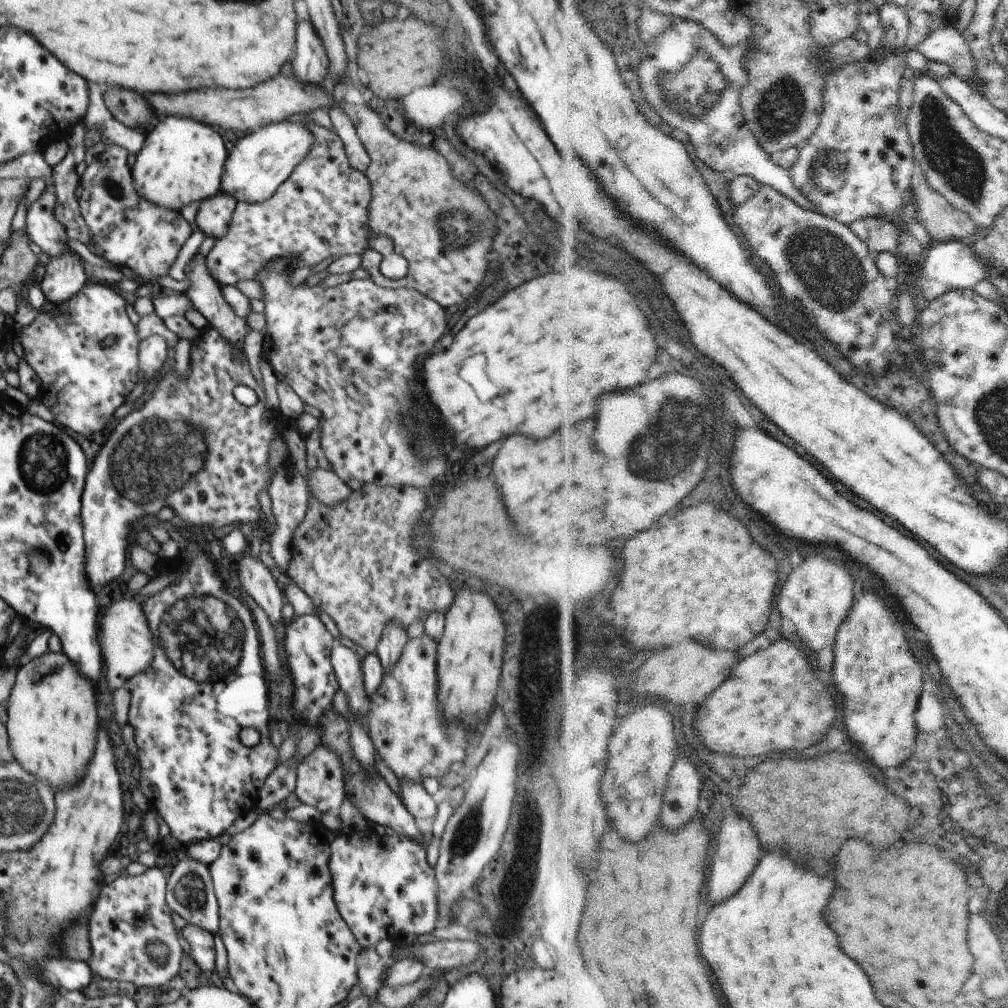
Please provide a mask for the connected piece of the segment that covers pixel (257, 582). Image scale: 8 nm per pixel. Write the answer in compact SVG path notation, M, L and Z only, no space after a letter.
M248 551L239 561L238 576L246 594L266 612L275 628L282 621L282 607L286 603L283 590L278 587L276 573Z

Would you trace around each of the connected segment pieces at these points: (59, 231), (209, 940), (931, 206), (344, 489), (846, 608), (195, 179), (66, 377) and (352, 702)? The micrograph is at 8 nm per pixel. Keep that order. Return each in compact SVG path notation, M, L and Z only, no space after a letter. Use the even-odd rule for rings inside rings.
M43 192L27 210L26 229L31 242L40 246L50 257L60 257L64 253L75 252L68 247L70 239L65 228L54 216L57 194Z
M188 923L183 928L183 935L190 944L190 955L194 962L204 973L213 976L215 970L213 934L199 926Z
M923 170L917 171L921 183L914 189L920 210L920 223L929 231L935 245L966 238L982 228L972 214L955 208L946 196L930 186Z
M319 466L307 470L307 485L311 497L316 497L331 507L335 507L340 501L347 499L352 492L346 482L332 469L326 470Z
M812 555L802 564L794 566L794 571L786 582L786 590L781 592L776 605L782 616L797 626L799 638L812 650L822 652L828 646L835 648L842 624L848 620L856 600L856 580L852 572L846 566L836 564L834 560Z
M164 117L152 131L146 134L141 151L136 155L131 175L136 192L144 200L162 208L180 213L180 208L192 202L215 197L221 190L221 174L228 158L229 144L223 131L184 117Z
M88 282L69 301L61 305L48 304L23 330L20 338L26 360L41 380L37 399L54 414L64 428L72 428L74 432L90 437L96 436L102 428L111 427L114 424L112 415L127 401L128 395L140 379L137 330L126 313L126 304L124 298L114 292L109 284ZM52 306L59 311L61 308L64 312L67 310L68 313L52 316L48 311ZM112 334L119 337L118 343L112 348L103 348L102 342Z
M335 642L331 663L339 688L348 695L350 708L355 713L366 715L369 712L369 696L365 691L360 660L355 652L342 643Z

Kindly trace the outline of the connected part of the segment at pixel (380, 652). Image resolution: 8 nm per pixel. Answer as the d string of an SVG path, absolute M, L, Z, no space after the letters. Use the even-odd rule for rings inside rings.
M393 621L387 625L375 650L384 671L390 671L398 664L408 641L406 629L400 623Z

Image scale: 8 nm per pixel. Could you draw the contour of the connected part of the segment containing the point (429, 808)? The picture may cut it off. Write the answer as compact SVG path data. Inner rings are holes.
M399 778L399 796L414 818L432 818L437 813L433 796L424 789L421 782Z

